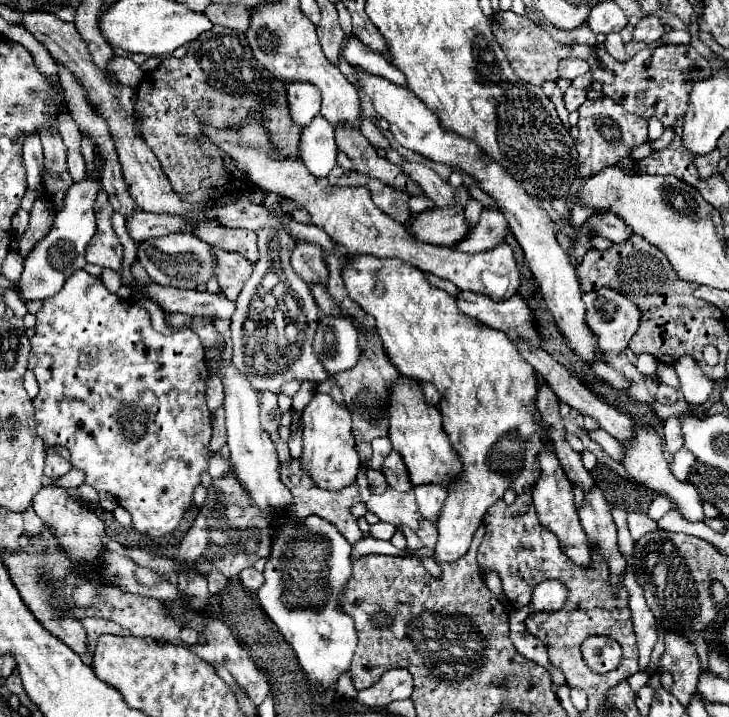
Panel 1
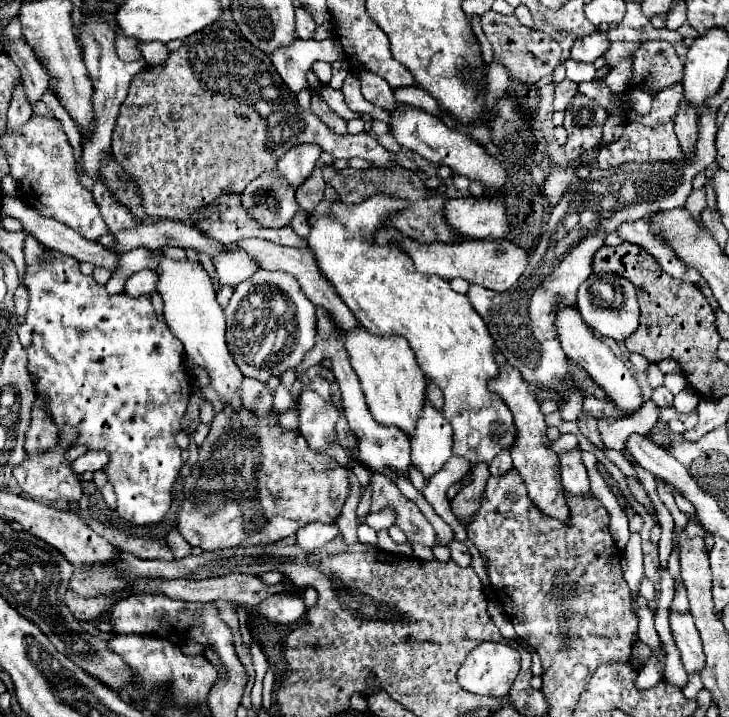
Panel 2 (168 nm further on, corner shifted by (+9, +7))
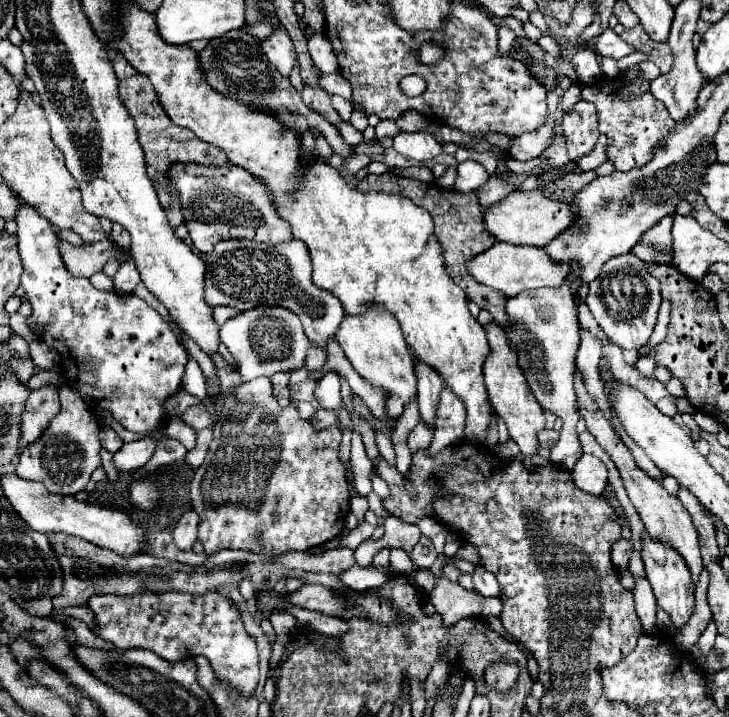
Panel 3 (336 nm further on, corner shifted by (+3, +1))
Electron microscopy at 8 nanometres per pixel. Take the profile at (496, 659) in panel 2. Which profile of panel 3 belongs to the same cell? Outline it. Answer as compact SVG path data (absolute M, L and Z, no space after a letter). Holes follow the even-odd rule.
M500 660L500 662L492 662L486 670L484 670L484 678L482 682L490 688L490 690L510 690L514 688L516 680L520 674L520 666L516 662L508 662L508 660Z

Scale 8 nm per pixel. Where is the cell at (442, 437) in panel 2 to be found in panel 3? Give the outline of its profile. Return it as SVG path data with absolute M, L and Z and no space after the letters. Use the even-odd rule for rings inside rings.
M416 362L416 376L418 376L418 408L420 408L420 422L436 428L436 408L440 400L440 392L444 388L442 378L434 368L424 362Z

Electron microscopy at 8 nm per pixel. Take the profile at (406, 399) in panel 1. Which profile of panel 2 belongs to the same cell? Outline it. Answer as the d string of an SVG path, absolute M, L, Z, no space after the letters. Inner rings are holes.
M356 326L344 336L344 346L350 356L352 368L360 378L368 408L376 422L384 426L398 426L410 434L424 404L426 380L412 354L412 348L408 346L408 340L398 334L376 336L364 326Z

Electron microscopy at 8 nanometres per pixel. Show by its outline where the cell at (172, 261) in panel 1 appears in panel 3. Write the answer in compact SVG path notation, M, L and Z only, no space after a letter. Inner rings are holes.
M126 260L124 264L120 264L116 276L114 276L114 286L118 294L132 294L134 288L140 284L140 276L138 276L138 268L132 260Z

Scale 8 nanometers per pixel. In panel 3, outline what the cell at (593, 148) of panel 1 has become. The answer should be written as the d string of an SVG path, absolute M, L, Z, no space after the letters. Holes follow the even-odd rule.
M580 100L572 110L564 112L562 130L566 136L566 148L570 160L578 160L592 152L594 144L600 138L598 132L598 112L594 104Z

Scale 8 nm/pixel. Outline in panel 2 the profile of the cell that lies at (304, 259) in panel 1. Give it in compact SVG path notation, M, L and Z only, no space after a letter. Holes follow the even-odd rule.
M222 192L220 198L216 198L212 204L208 204L206 208L206 216L204 220L198 220L196 222L196 228L200 232L204 232L208 238L224 244L224 246L234 246L236 242L244 240L244 238L264 238L264 240L270 240L274 244L282 244L282 246L292 246L292 248L304 248L306 246L306 240L298 238L294 234L294 230L290 226L284 226L284 228L264 228L256 222L256 218L246 210L242 208L242 200L240 200L240 194L230 194L230 192Z

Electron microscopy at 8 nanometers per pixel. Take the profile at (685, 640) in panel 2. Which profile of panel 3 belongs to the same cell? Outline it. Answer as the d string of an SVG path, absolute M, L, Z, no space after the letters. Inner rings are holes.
M646 536L644 538L642 560L644 560L644 566L646 566L646 578L652 584L658 606L666 610L666 614L672 620L674 630L680 630L690 620L692 610L694 610L694 588L692 588L690 572L686 568L684 558L678 552L674 552L670 546L666 546L662 542L656 542L650 536Z

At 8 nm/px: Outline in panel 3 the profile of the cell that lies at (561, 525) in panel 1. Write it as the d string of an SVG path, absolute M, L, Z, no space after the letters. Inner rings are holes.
M490 324L488 330L488 342L490 342L490 356L486 358L484 362L484 380L486 380L486 388L488 388L488 396L490 396L490 404L492 408L496 410L496 414L506 422L508 426L508 434L510 438L518 444L520 448L520 454L522 454L522 462L526 466L526 470L530 472L536 472L538 466L532 464L532 456L538 454L538 448L540 448L540 442L538 442L538 432L546 428L546 416L544 416L544 410L542 406L534 400L530 388L528 388L528 382L518 366L518 360L516 360L516 352L512 352L502 328L498 324Z

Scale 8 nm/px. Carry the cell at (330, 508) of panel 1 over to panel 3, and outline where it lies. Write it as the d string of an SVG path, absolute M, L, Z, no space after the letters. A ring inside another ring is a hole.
M270 378L240 384L236 392L226 398L222 416L214 424L214 440L206 460L190 482L192 508L198 510L200 516L198 540L204 544L206 554L214 554L222 548L240 548L276 556L288 550L310 550L312 546L340 536L350 512L346 470L338 460L340 440L342 434L336 426L316 432L310 422L300 420L294 404L282 408L272 394Z

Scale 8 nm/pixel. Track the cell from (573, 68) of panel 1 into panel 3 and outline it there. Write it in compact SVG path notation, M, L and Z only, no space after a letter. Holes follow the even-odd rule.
M606 28L596 40L594 40L594 52L600 58L614 58L620 60L624 56L628 56L630 52L634 52L634 48L630 44L626 44L612 28Z

